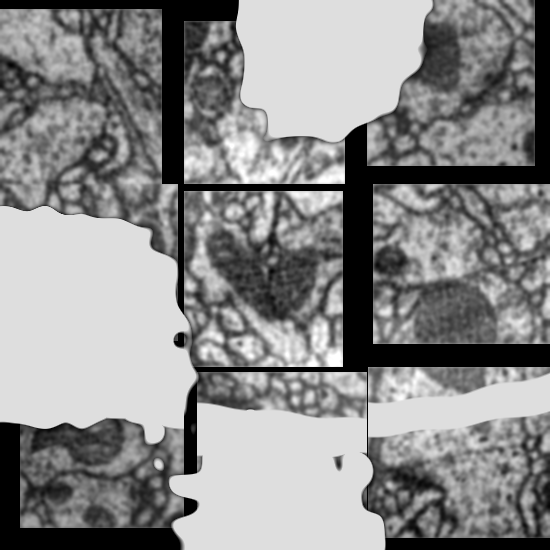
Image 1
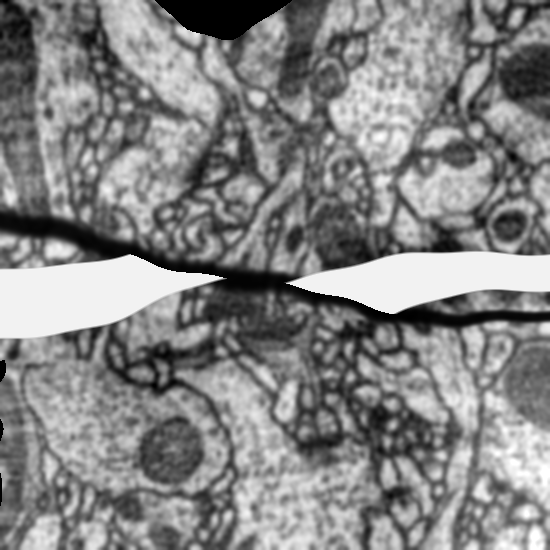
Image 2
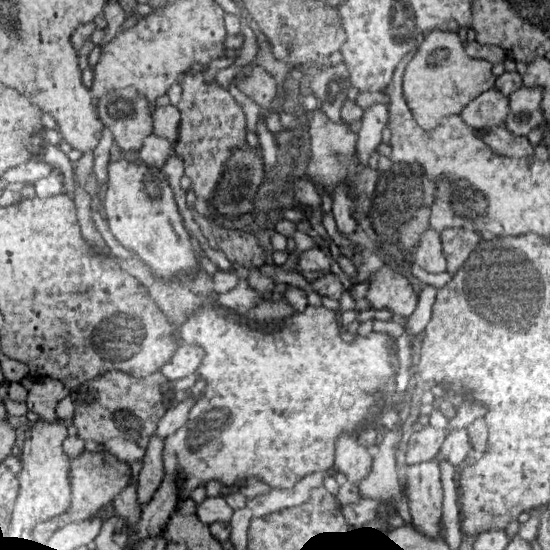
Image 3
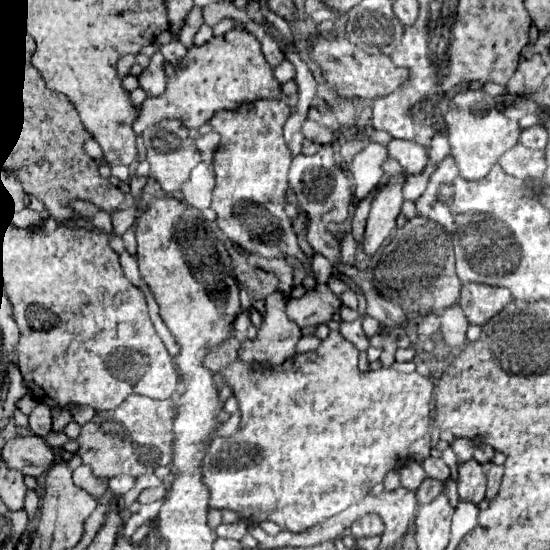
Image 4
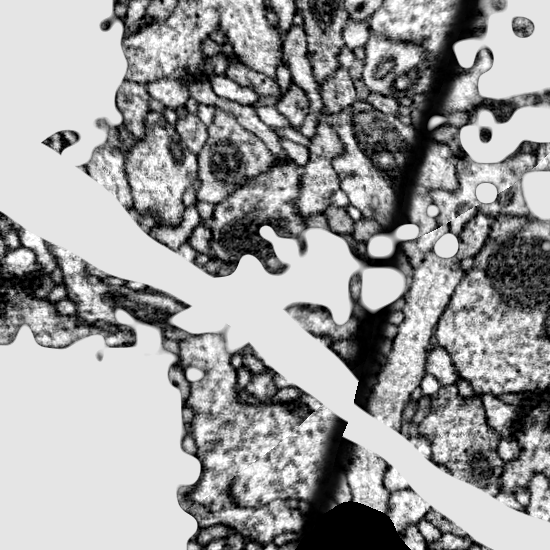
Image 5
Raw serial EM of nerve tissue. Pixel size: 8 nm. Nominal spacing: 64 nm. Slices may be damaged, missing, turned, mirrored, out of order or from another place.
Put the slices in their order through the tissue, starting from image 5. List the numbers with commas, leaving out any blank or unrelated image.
5, 2, 1, 3, 4

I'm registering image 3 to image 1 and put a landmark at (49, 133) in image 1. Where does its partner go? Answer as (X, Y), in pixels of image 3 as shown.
(163, 35)

